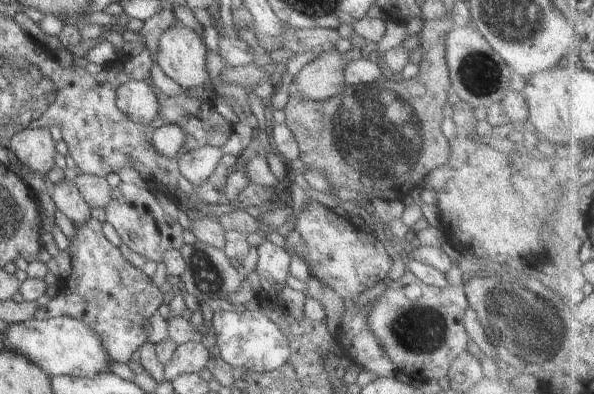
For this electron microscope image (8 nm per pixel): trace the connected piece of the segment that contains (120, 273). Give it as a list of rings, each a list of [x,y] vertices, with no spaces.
[[[91,217],[75,225],[66,248],[71,257],[70,274],[59,282],[56,297],[50,298],[45,307],[38,306],[32,318],[66,316],[80,320],[100,338],[110,360],[125,364],[132,351],[147,341],[142,326],[158,309],[163,293],[106,240],[101,227],[102,223]]]

